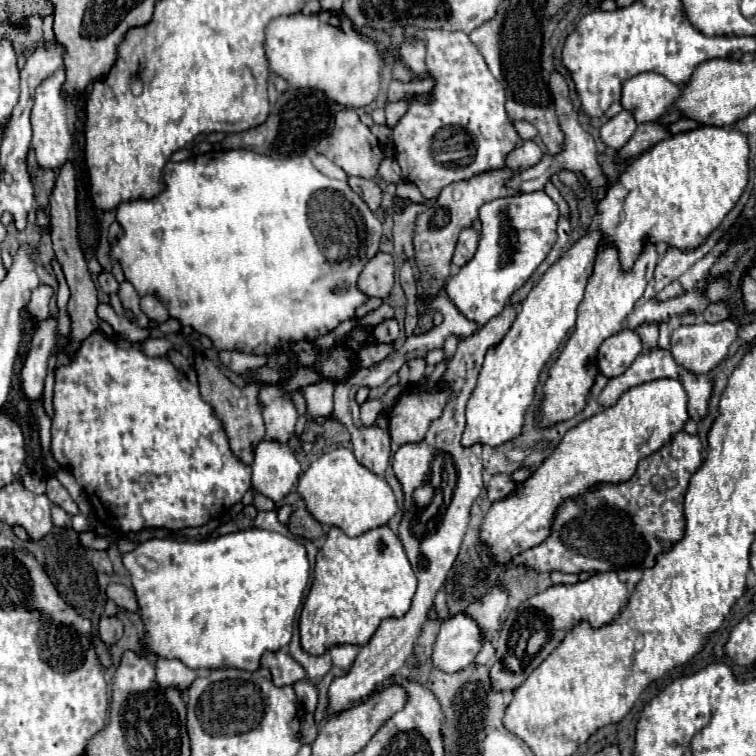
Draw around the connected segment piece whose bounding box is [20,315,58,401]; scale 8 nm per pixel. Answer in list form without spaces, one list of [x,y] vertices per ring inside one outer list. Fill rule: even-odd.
[[[50,315],[42,321],[32,337],[28,357],[22,367],[22,391],[30,401],[42,401],[44,393],[44,379],[48,373],[48,359],[56,345],[56,317]]]

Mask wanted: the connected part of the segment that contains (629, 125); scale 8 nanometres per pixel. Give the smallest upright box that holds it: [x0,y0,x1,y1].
[600,111,636,149]

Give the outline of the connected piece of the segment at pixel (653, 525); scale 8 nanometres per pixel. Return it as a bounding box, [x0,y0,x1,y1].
[510,431,702,573]

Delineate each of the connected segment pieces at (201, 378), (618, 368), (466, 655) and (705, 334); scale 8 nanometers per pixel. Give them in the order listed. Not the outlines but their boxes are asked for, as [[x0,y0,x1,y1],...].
[[194,355,264,463],[596,329,642,377],[432,613,482,673],[670,319,738,373]]

